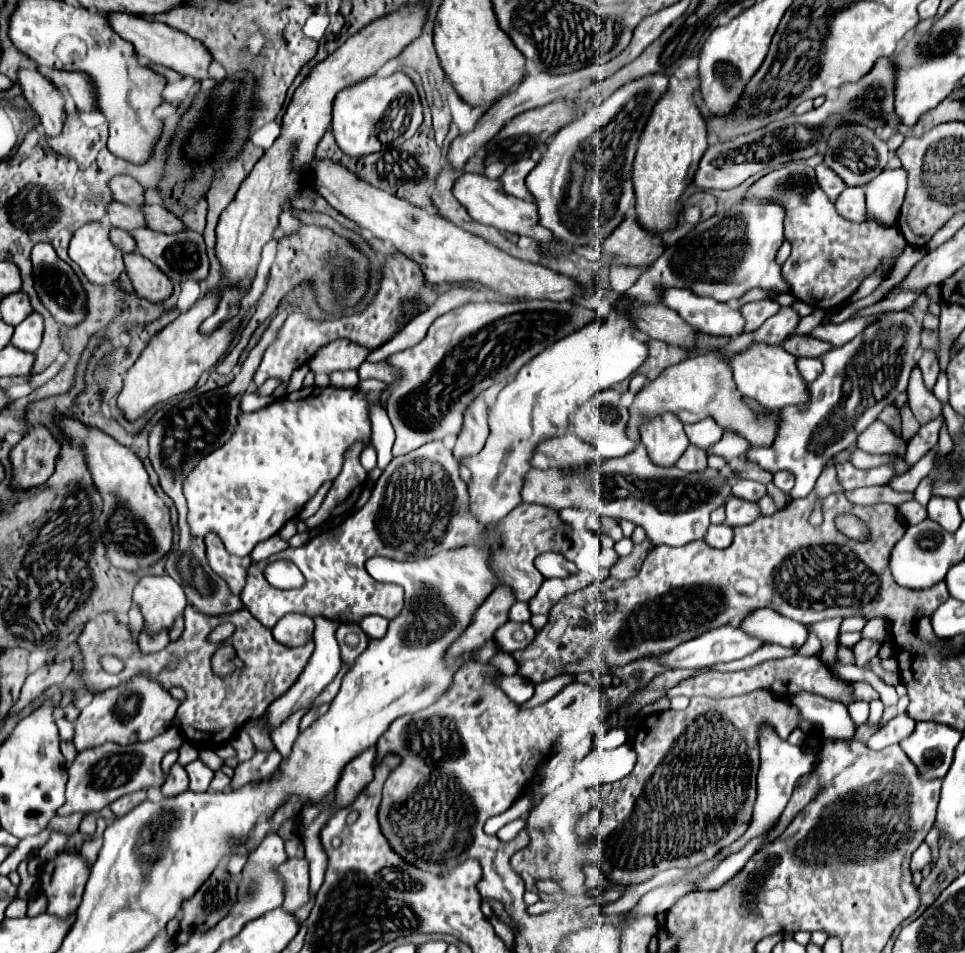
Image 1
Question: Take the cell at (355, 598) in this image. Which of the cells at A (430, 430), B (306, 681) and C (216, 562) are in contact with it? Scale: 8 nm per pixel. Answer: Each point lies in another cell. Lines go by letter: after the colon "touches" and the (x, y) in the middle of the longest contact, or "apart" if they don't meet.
A: touches (412, 449)
B: touches (327, 618)
C: touches (246, 578)

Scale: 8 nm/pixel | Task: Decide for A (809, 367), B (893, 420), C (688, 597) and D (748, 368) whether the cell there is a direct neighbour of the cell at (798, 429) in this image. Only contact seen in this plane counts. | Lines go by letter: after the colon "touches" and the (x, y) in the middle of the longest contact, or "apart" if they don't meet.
A: touches (820, 373)
B: touches (883, 410)
C: touches (803, 497)
D: touches (800, 403)

